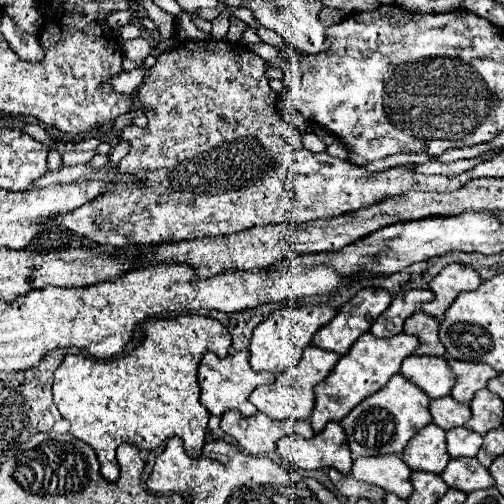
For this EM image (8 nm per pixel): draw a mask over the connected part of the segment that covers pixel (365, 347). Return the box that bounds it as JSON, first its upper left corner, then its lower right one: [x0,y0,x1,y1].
[309,332,419,432]

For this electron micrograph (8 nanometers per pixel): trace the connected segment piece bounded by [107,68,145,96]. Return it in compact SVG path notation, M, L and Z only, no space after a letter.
M135 68L131 70L129 74L119 74L119 76L111 76L111 80L107 80L107 84L115 90L115 92L121 92L121 94L133 94L135 88L139 88L139 84L143 82L145 78L145 72L141 68Z

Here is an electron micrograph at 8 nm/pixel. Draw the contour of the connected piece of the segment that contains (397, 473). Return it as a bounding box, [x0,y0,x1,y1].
[351,454,413,500]

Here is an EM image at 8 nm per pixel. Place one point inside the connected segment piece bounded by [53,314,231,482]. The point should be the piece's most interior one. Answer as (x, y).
(151, 394)

